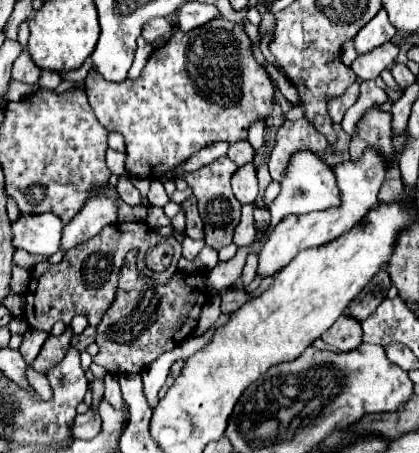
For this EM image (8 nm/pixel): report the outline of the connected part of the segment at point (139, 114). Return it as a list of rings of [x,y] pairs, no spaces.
[[[217,16],[189,32],[177,30],[167,44],[155,48],[137,80],[107,82],[95,70],[89,70],[85,92],[97,120],[107,130],[123,134],[127,154],[125,170],[133,178],[163,178],[207,144],[217,140],[245,140],[249,124],[257,118],[265,120],[273,110],[273,84],[265,68],[253,56],[245,26],[231,22],[225,16]]]

